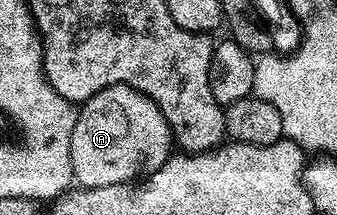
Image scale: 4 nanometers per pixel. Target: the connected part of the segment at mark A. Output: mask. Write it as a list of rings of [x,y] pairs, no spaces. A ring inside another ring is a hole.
[[[128,85],[105,87],[82,102],[73,127],[71,158],[74,184],[92,189],[126,185],[148,173],[156,173],[173,153],[173,138],[165,115],[143,93]]]

